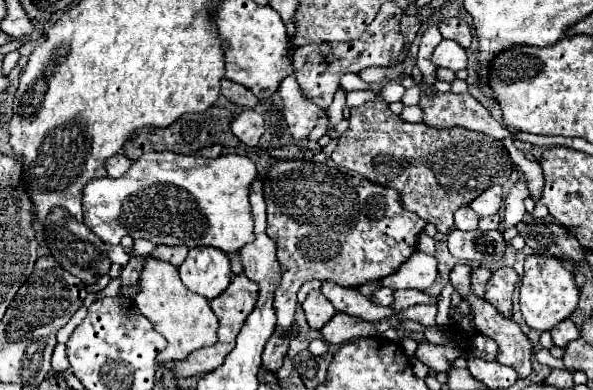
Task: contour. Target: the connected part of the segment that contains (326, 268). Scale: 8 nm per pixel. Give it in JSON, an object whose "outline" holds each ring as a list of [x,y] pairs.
{"outline":[[[305,159],[277,161],[263,181],[263,193],[267,201],[267,233],[277,241],[277,259],[283,271],[283,281],[275,291],[273,303],[277,311],[277,329],[273,337],[269,337],[263,351],[263,367],[271,373],[277,373],[283,365],[283,359],[287,357],[287,331],[293,325],[299,287],[311,279],[329,279],[343,287],[359,287],[367,281],[377,281],[391,275],[403,261],[407,261],[407,257],[411,257],[411,253],[415,253],[417,237],[423,231],[425,221],[401,207],[399,193],[395,189],[375,185],[359,173],[339,171],[335,167]]]}

